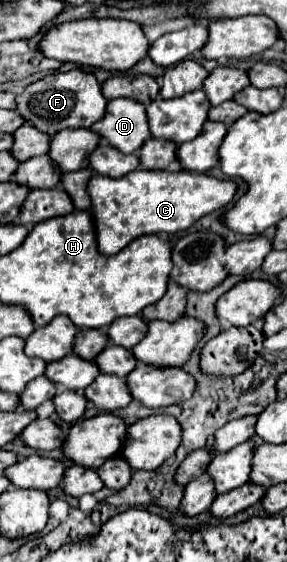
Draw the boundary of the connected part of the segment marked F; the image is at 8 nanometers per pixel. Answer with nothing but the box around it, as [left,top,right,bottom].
[16,68,108,136]

